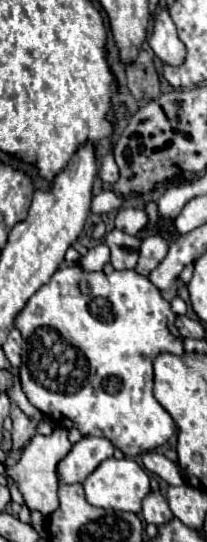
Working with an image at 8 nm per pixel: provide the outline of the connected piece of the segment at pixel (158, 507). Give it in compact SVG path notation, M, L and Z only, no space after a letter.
M149 491L149 495L143 499L141 515L147 523L155 523L155 525L163 525L173 517L173 513L171 513L165 497L161 495L161 491Z

